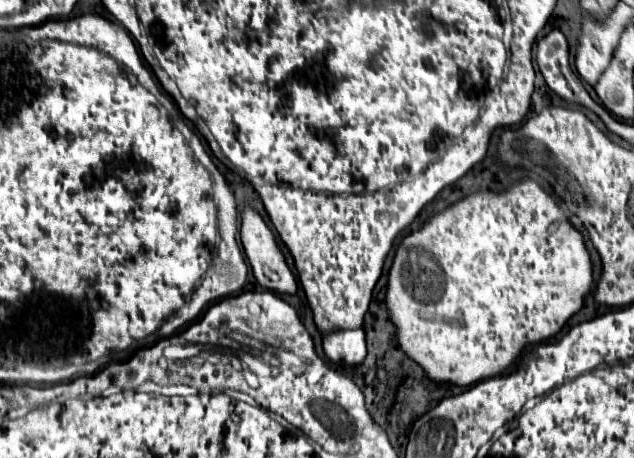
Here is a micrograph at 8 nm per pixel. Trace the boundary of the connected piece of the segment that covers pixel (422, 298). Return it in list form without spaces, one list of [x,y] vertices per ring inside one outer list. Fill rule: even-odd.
[[[525,178],[521,182],[515,182],[509,186],[507,192],[495,194],[495,192],[479,192],[463,198],[461,202],[453,204],[451,208],[443,210],[441,214],[433,216],[423,228],[413,232],[411,236],[403,238],[403,242],[397,248],[395,262],[389,274],[389,288],[387,288],[387,308],[391,312],[391,320],[397,326],[399,344],[411,356],[427,376],[435,382],[453,382],[457,386],[469,386],[473,382],[497,376],[509,369],[521,355],[527,346],[539,344],[556,336],[565,322],[579,312],[583,306],[585,294],[591,290],[593,284],[593,270],[591,270],[591,258],[583,244],[583,236],[579,230],[571,226],[567,220],[567,214],[555,204],[555,200],[533,180]]]

